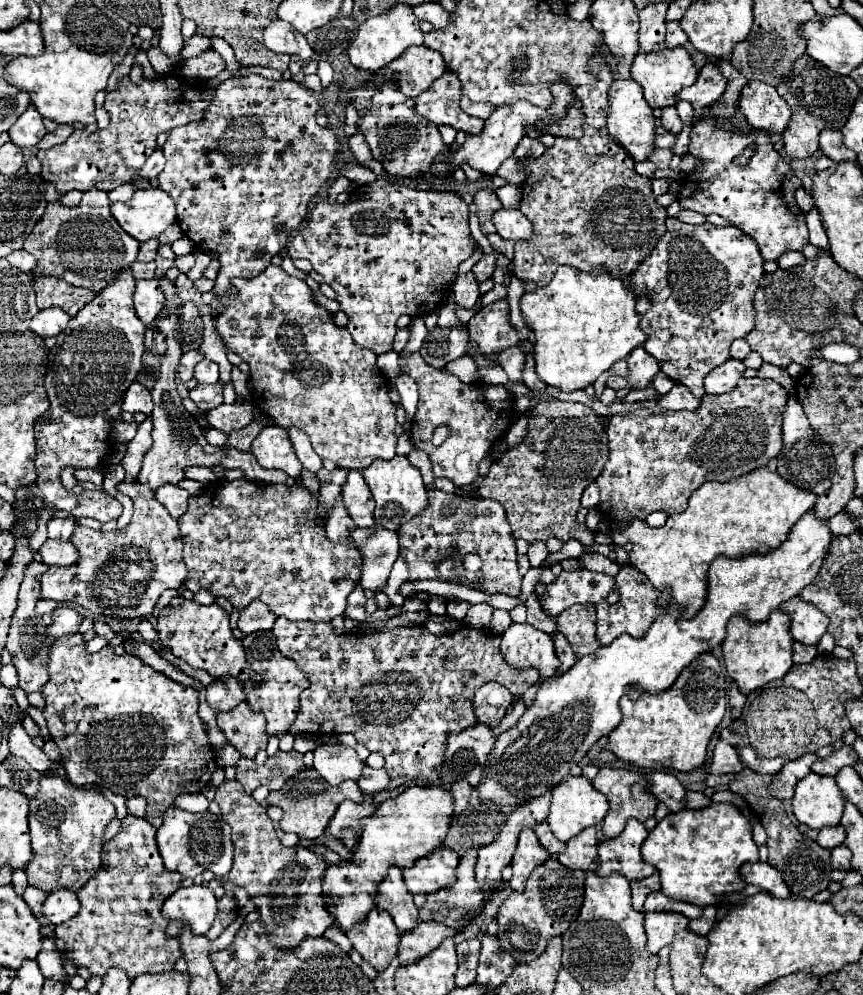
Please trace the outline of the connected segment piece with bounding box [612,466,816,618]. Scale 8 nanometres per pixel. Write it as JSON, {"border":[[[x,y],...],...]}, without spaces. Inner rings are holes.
{"border":[[[762,466],[728,482],[702,484],[690,496],[688,508],[680,514],[672,514],[662,528],[650,528],[634,520],[634,524],[626,524],[626,528],[614,528],[612,540],[616,544],[632,542],[630,564],[638,568],[656,590],[668,584],[672,588],[672,600],[684,606],[684,616],[690,618],[702,608],[708,566],[716,556],[740,558],[752,552],[752,544],[754,554],[766,554],[778,548],[788,538],[796,520],[812,510],[814,502],[814,492],[804,492],[778,472],[770,472]]]}

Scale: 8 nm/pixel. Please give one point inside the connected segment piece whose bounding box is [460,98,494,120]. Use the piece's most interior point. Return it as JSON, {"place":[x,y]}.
{"place":[481,109]}

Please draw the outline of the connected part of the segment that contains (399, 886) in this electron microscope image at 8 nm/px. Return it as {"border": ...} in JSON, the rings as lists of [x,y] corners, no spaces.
{"border":[[[392,866],[386,878],[376,888],[376,906],[384,908],[400,932],[408,932],[418,924],[418,908],[412,902],[412,894],[406,890],[400,868]]]}

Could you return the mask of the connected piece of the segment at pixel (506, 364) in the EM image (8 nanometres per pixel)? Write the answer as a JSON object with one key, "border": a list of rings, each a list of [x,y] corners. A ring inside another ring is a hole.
{"border":[[[518,346],[510,348],[510,352],[506,352],[506,356],[502,356],[502,368],[506,370],[508,378],[520,380],[522,378],[522,366],[524,366],[524,352]]]}

